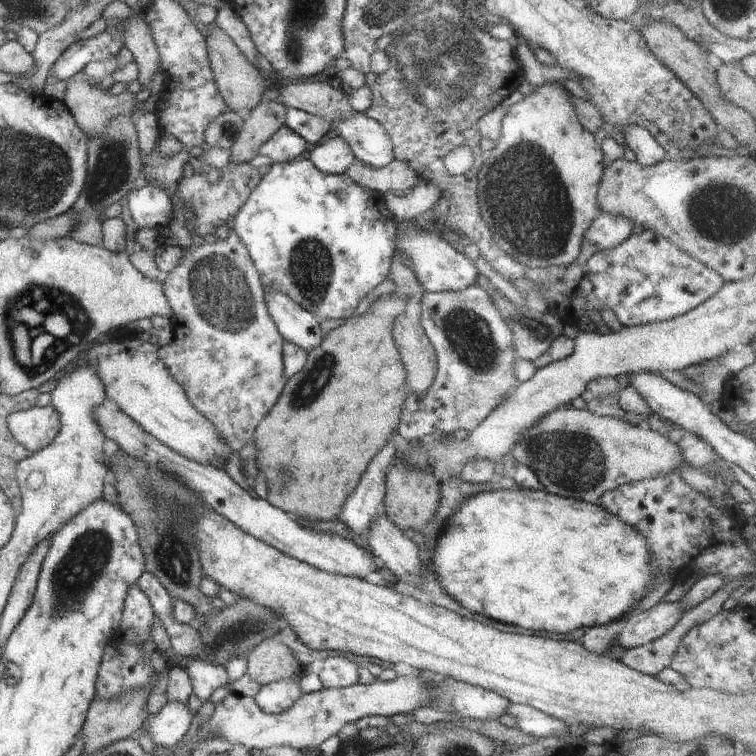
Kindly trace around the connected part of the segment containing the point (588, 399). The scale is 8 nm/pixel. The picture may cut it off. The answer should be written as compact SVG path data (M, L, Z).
M602 378L592 380L584 393L582 401L586 404L586 411L597 416L615 417L628 421L633 425L644 425L646 419L641 415L629 413L623 410L619 404L619 393L621 392L616 378Z

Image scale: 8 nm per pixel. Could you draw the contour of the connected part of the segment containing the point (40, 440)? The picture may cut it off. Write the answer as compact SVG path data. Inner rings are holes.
M50 405L11 413L7 426L13 440L32 453L49 446L61 428L57 413Z

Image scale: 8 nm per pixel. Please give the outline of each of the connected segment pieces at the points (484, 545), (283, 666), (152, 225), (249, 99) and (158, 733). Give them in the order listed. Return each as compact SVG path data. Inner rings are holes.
M518 486L516 489L487 491L471 497L452 516L451 522L444 528L440 538L436 538L432 542L431 549L432 556L427 562L427 568L433 570L439 586L445 594L472 613L481 614L502 623L520 626L526 630L534 630L534 632L568 634L568 632L582 627L586 630L592 626L606 625L621 619L625 620L628 614L638 607L638 604L650 589L650 584L654 582L654 574L652 574L652 566L650 566L652 555L648 550L646 537L642 536L639 530L632 528L618 516L609 514L599 504L594 505L582 500L552 495L543 489L534 491Z
M277 637L265 639L246 655L247 674L261 685L289 680L299 674L301 665Z
M141 183L127 197L128 210L139 228L157 231L159 226L174 225L175 207L170 196L159 187Z
M214 23L208 27L209 36L206 38L206 42L209 64L211 65L219 96L229 109L228 111L245 115L245 113L250 112L262 101L262 93L267 89L268 85L264 82L264 78L262 78L259 70L254 64L248 62L228 35Z
M165 702L163 707L153 710L143 726L155 745L168 749L184 739L195 715L190 712L187 704Z

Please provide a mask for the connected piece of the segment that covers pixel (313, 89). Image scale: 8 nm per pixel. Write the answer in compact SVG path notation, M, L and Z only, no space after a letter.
M299 80L299 82L290 82L280 88L279 103L283 103L286 108L297 109L313 116L321 117L328 123L350 117L354 110L350 107L349 100L344 89L335 89L325 82L312 82L312 80Z

